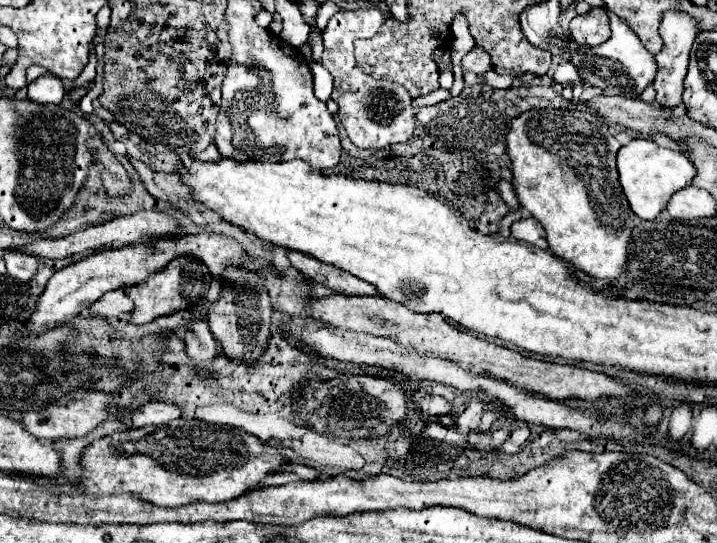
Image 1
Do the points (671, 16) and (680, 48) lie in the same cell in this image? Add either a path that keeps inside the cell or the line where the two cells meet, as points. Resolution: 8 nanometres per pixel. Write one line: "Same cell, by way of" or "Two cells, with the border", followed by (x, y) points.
Same cell, by way of (680, 43)

